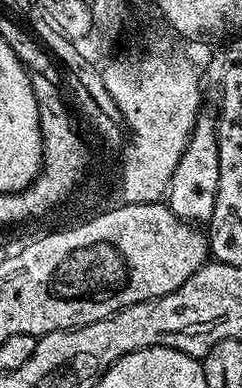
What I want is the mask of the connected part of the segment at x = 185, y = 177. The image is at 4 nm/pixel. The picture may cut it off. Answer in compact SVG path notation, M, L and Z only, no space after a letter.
M202 112L196 116L191 128L187 147L182 153L171 184L167 191L167 203L179 216L191 221L211 221L215 210L215 193L220 181L220 147L218 137L218 122L216 116Z

